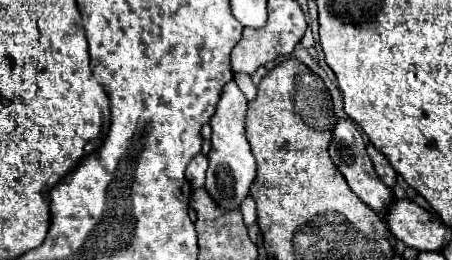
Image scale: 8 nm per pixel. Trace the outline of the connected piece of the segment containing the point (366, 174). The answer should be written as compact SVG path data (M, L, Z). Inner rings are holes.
M340 118L332 130L332 140L330 140L330 146L328 146L328 152L330 152L330 158L332 162L338 166L338 170L344 174L344 178L348 180L348 186L354 190L354 194L358 198L362 198L364 204L368 204L374 212L382 212L386 214L386 206L390 204L390 198L392 198L392 190L382 184L382 180L378 178L372 162L370 162L370 156L366 154L366 144L360 136L360 132L356 130L356 124L348 118Z

